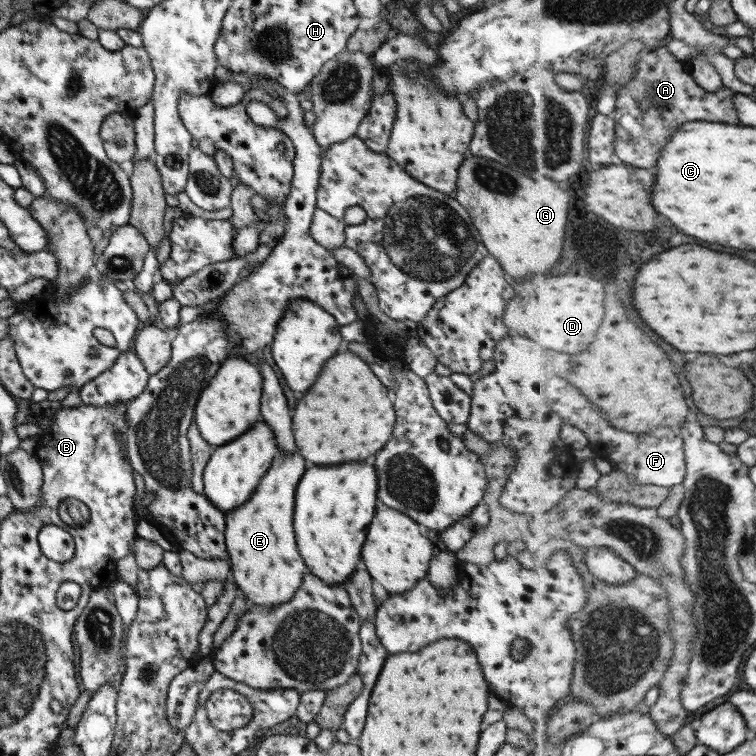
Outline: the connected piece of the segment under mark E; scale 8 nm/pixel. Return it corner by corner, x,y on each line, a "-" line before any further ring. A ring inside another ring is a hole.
277,454
271,468
263,474
259,484
251,493
251,496
237,508
231,509
224,514
224,545
228,552
230,564
230,580
245,595
247,604
261,607
263,610
272,609
278,604
286,603
295,590
299,588
302,576
308,571
301,556
297,554
297,546
293,540
293,492
303,474
303,458
299,454

